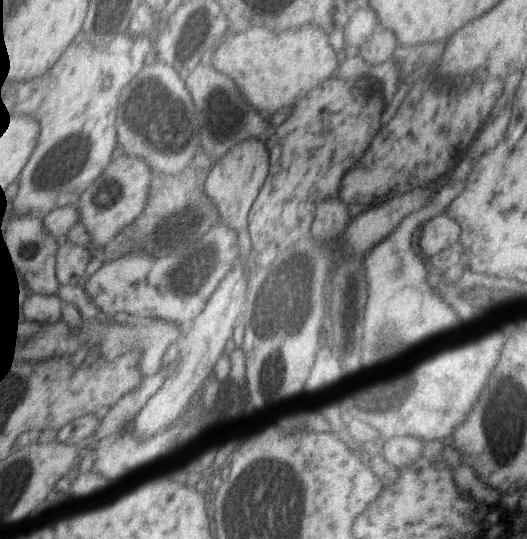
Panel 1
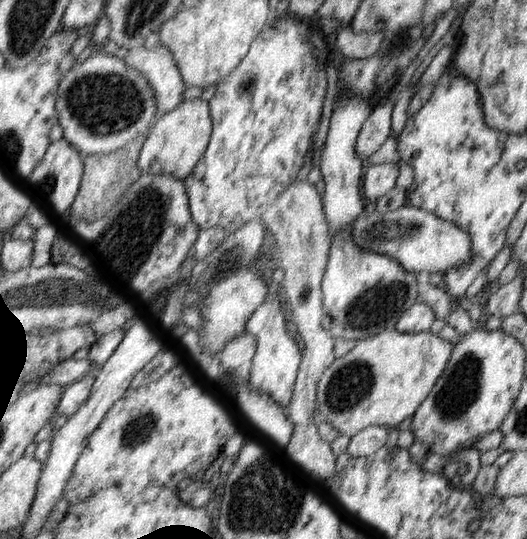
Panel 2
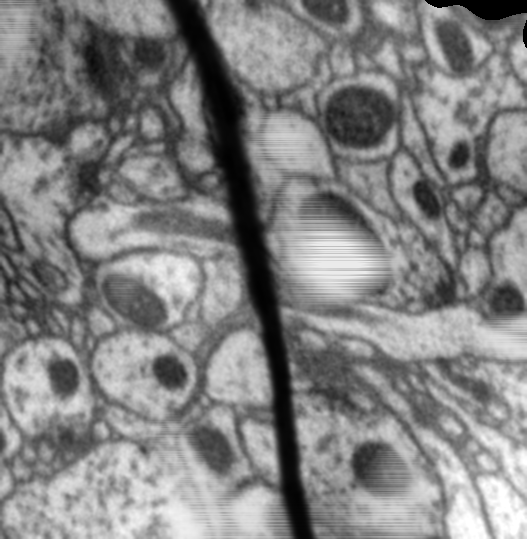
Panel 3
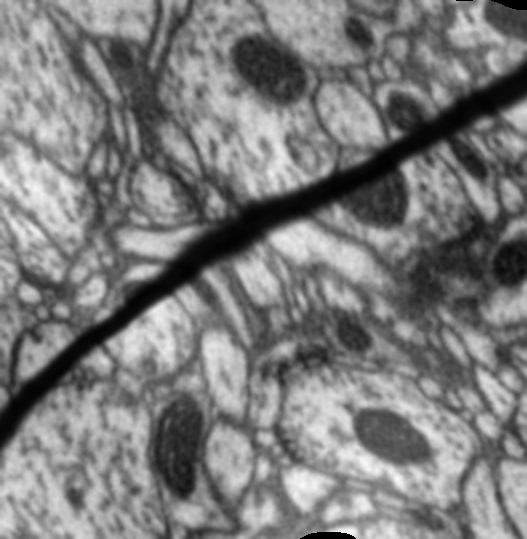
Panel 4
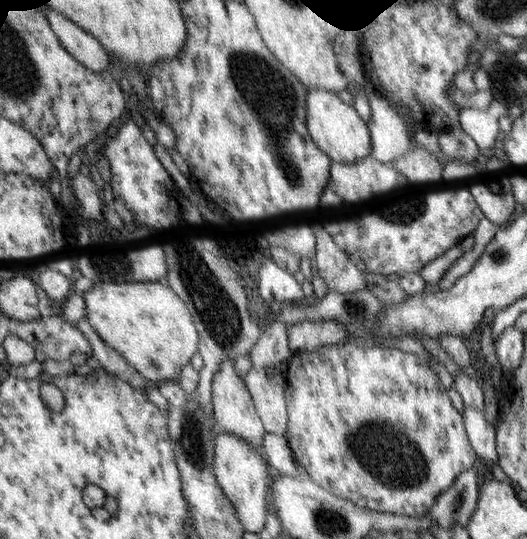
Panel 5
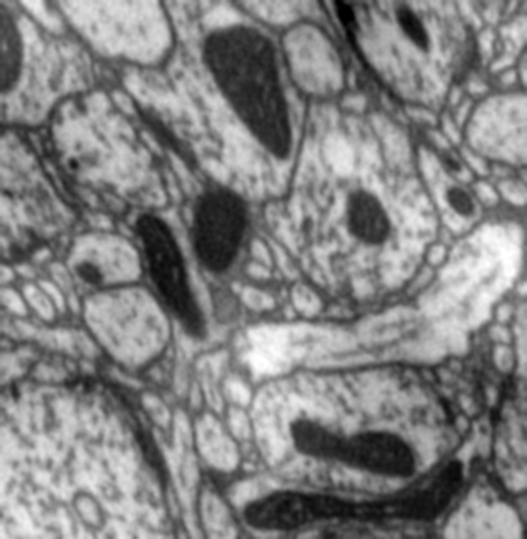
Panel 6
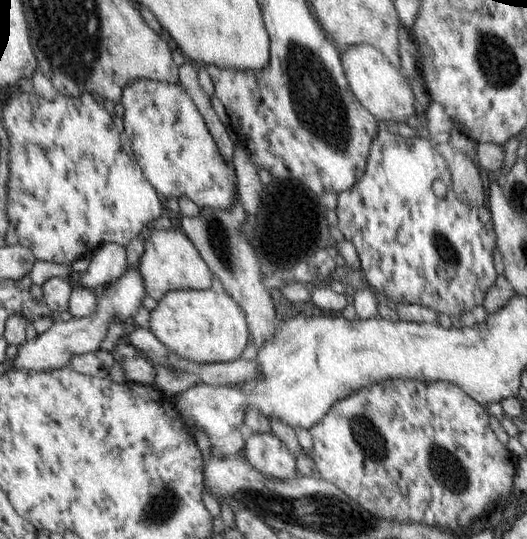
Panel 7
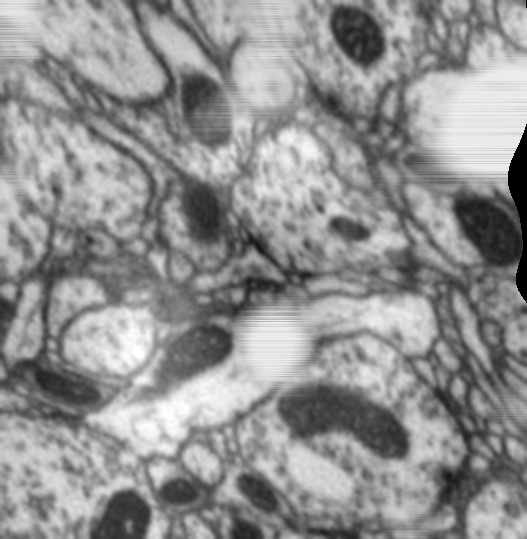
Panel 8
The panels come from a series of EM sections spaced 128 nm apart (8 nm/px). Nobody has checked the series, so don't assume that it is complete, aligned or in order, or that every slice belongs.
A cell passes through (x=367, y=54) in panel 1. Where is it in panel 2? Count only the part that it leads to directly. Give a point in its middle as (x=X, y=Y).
(x=306, y=3)

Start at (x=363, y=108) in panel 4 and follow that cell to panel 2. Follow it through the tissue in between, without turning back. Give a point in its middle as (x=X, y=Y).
(x=179, y=139)

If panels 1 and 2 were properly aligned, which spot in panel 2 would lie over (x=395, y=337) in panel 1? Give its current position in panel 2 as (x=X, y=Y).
(x=338, y=282)

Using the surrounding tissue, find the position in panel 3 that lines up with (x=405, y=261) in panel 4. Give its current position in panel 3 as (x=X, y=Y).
(x=391, y=311)

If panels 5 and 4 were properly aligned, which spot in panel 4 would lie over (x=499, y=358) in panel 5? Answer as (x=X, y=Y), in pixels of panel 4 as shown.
(x=505, y=378)

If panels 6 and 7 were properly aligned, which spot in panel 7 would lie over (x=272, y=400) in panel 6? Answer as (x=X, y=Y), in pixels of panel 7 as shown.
(x=336, y=409)

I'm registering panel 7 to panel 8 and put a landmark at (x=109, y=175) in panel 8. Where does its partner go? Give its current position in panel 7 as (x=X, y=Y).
(x=208, y=153)

